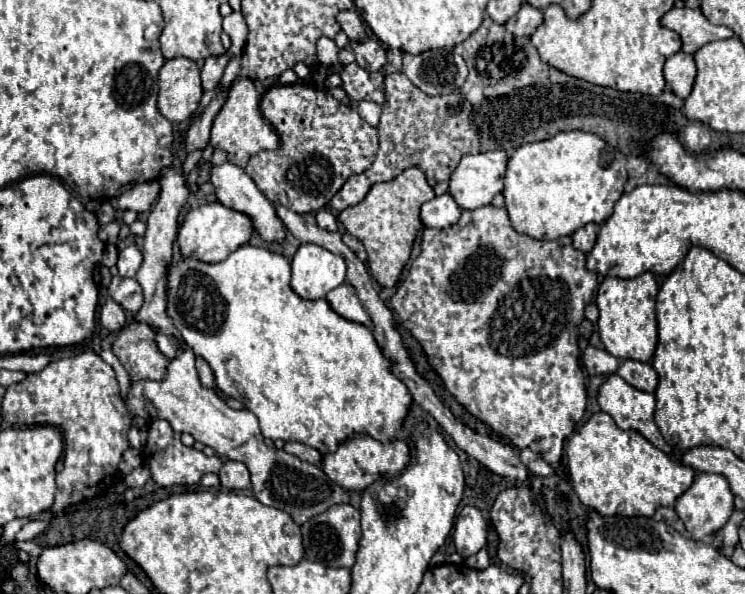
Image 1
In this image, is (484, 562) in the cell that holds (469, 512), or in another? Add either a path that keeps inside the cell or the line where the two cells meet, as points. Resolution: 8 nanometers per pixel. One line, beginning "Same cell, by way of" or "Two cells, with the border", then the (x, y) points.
Two cells, with the border (464, 558), (468, 558), (478, 553), (482, 548), (486, 547)

